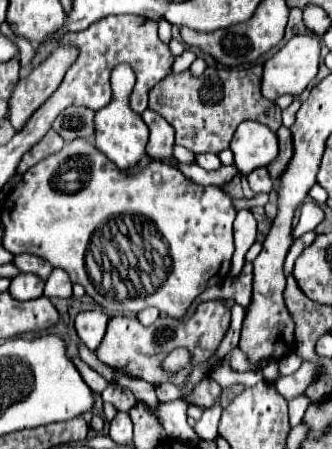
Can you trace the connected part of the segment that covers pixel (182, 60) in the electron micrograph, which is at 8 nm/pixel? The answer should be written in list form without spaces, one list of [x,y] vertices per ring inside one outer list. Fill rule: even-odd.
[[[186,49],[182,55],[178,55],[178,57],[174,57],[174,65],[172,65],[172,73],[182,73],[182,71],[186,71],[188,67],[190,67],[190,63],[196,59],[196,55],[190,51],[190,49]]]

